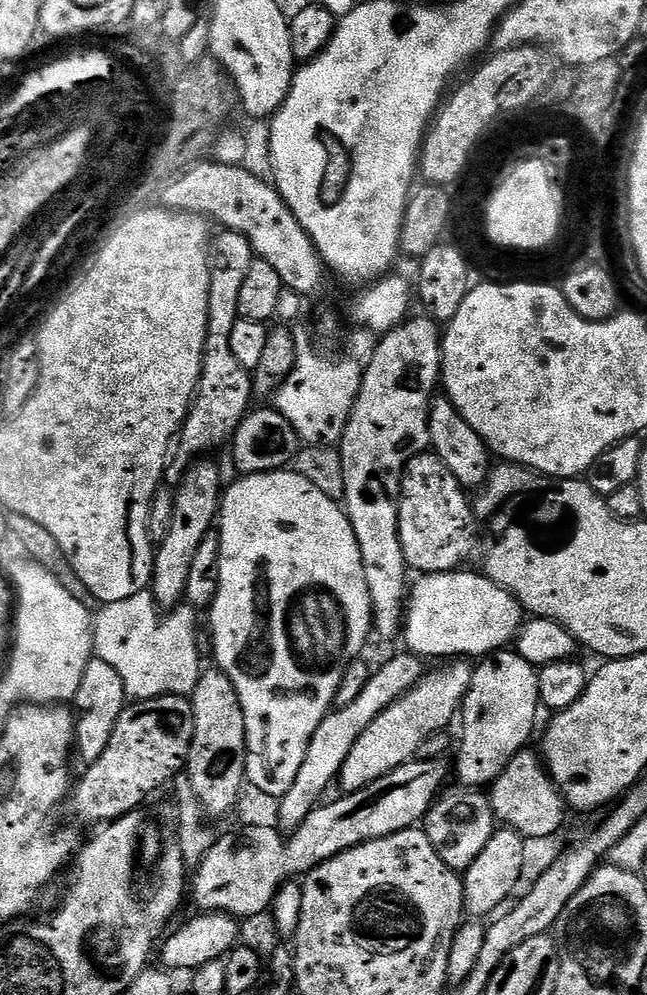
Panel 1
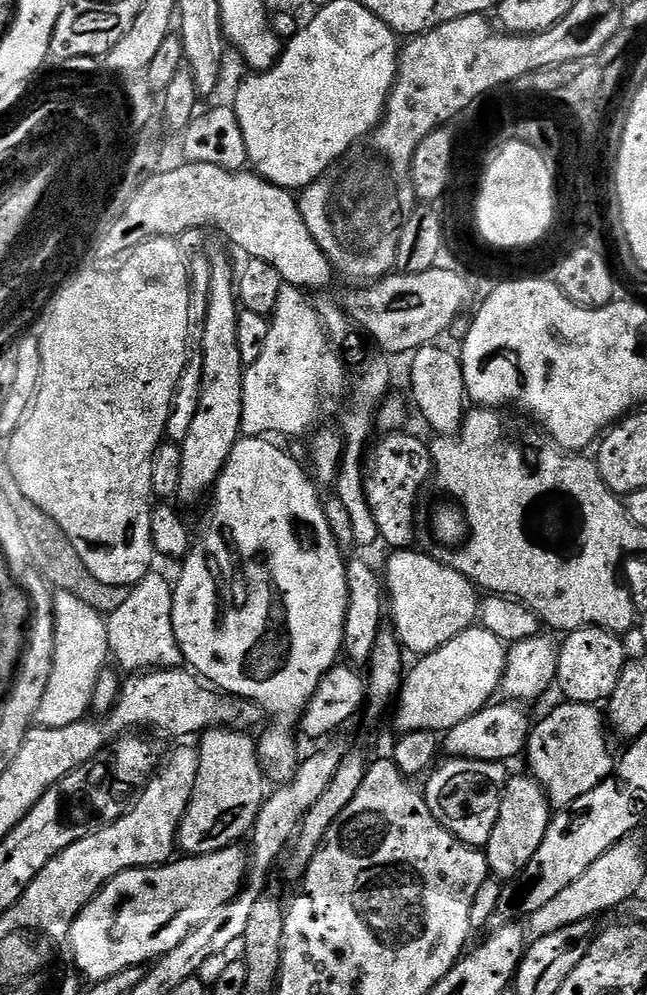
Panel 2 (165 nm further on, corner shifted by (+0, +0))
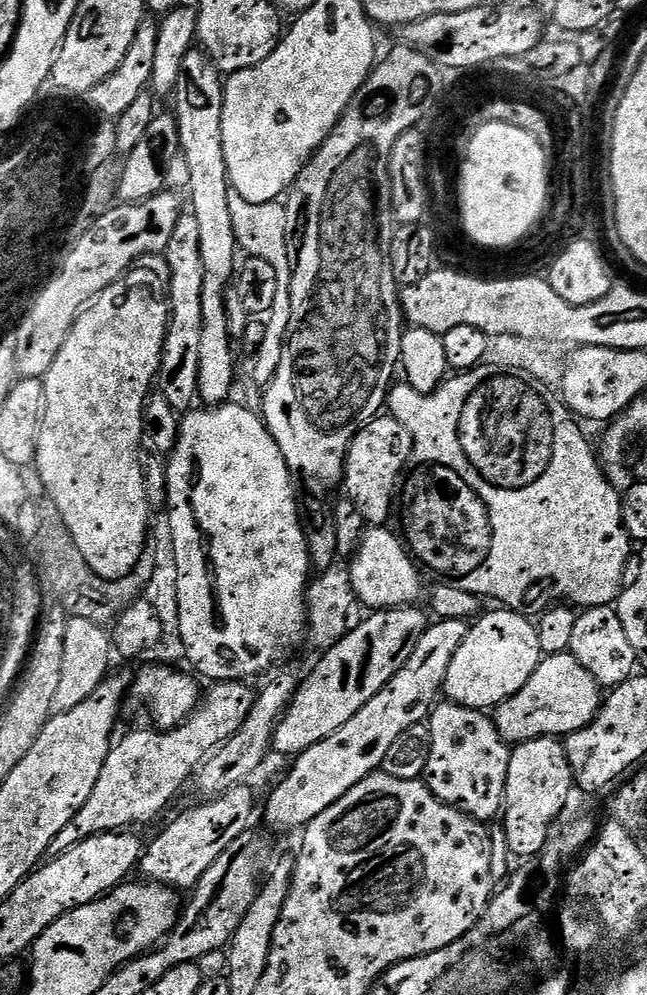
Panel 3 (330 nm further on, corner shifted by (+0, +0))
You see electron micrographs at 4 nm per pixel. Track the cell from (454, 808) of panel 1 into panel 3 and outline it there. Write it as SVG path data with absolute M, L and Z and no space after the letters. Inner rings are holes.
M451 702L437 703L427 721L430 732L429 764L426 766L422 779L428 789L439 800L446 802L481 822L492 822L501 815L506 790L506 770L512 757L507 740L498 734L495 719L487 711L478 708L467 708Z

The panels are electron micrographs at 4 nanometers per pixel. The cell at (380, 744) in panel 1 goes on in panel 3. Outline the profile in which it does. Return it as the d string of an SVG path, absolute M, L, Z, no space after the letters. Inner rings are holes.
M485 611L469 627L462 646L458 646L450 662L450 670L446 670L442 692L451 703L495 710L501 702L518 694L530 682L530 674L538 670L542 653L536 624L528 621L531 619L522 612L496 611L500 612Z

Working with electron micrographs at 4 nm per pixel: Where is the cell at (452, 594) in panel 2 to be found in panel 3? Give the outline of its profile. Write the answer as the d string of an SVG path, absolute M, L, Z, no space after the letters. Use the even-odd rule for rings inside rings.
M384 526L369 527L350 560L353 590L357 601L361 605L364 603L368 610L402 608L415 605L419 601L416 599L420 596L421 569L402 543L401 537L397 533L396 537L394 533L387 532L388 530Z

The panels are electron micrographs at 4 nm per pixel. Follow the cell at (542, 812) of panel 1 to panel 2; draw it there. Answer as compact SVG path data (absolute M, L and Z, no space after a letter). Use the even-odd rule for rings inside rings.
M560 702L553 712L531 725L528 734L528 768L533 780L538 781L553 809L569 808L582 794L590 794L614 771L614 755L608 745L609 733L601 709L595 704Z

